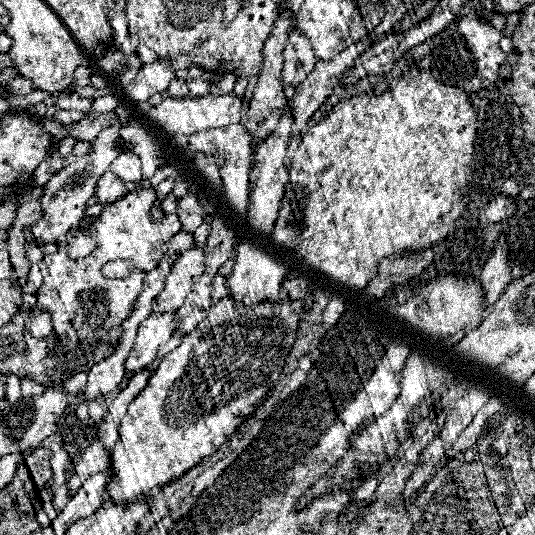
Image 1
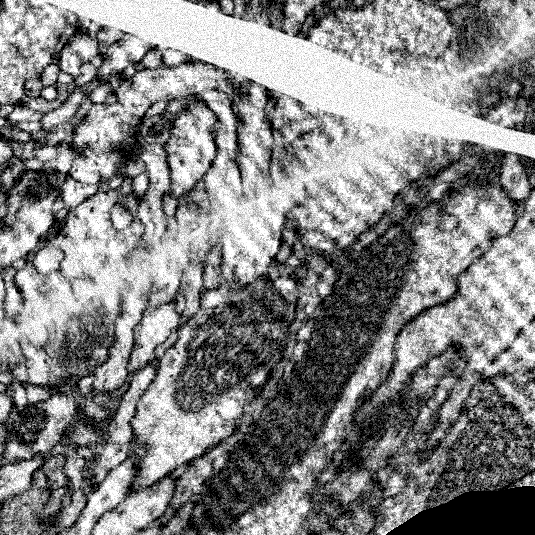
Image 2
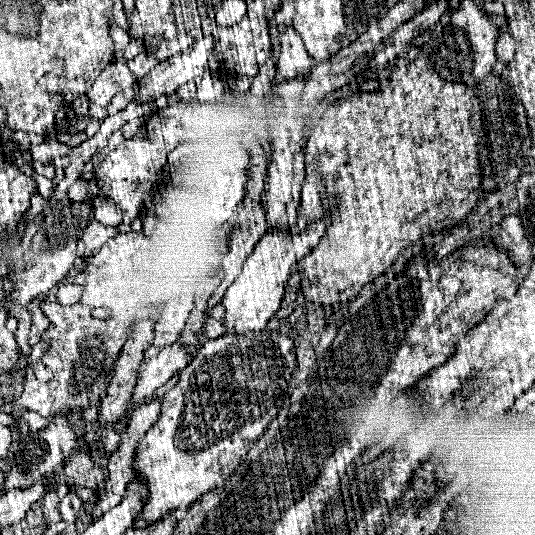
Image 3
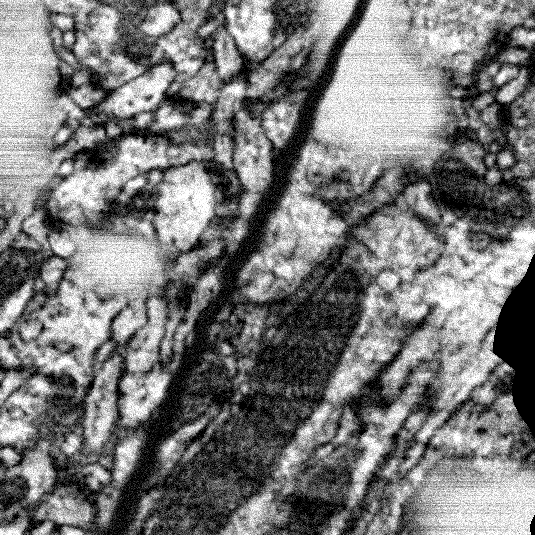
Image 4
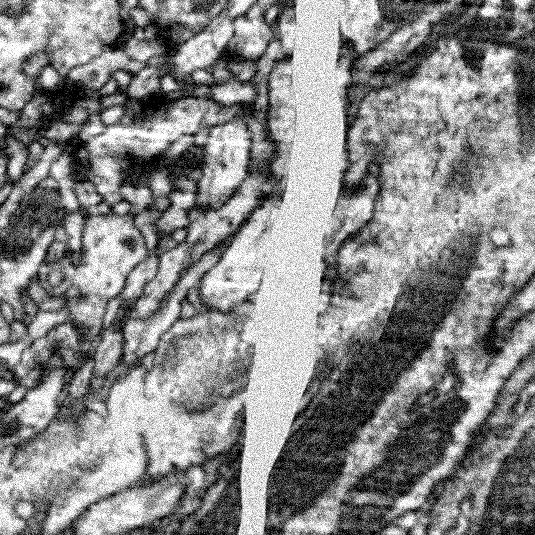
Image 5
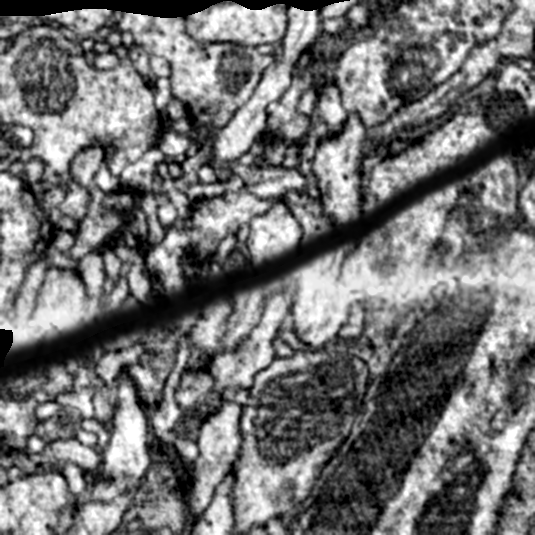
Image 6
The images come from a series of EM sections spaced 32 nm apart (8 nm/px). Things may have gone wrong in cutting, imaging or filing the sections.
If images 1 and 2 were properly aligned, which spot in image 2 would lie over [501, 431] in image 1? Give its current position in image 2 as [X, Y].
[503, 392]

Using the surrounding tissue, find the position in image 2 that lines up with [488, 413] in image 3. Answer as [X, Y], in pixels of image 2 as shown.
[491, 351]

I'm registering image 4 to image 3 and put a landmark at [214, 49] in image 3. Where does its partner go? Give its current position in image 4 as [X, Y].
[168, 80]

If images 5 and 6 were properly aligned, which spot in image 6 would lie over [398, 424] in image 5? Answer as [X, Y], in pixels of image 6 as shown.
[426, 495]

